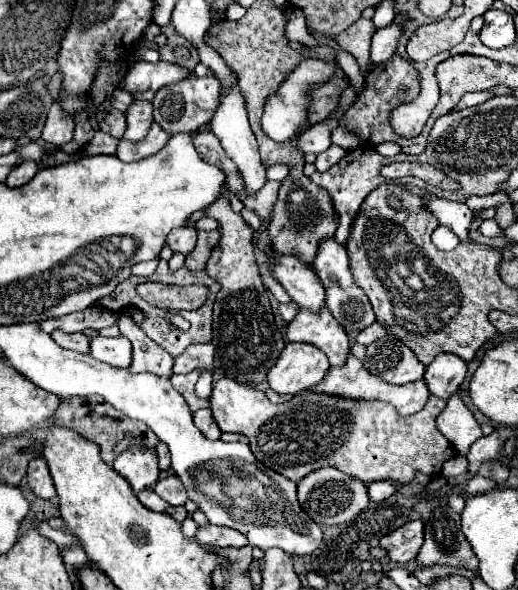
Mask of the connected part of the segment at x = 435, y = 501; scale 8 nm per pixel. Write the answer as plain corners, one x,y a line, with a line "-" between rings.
442,496
420,500
414,510
422,516
424,520
424,544
420,548
418,560
422,566
432,566
432,564
450,564
456,568
468,568
478,574
478,560
476,554
472,552
470,544
464,540
464,534
460,530
460,516
448,506
448,502

